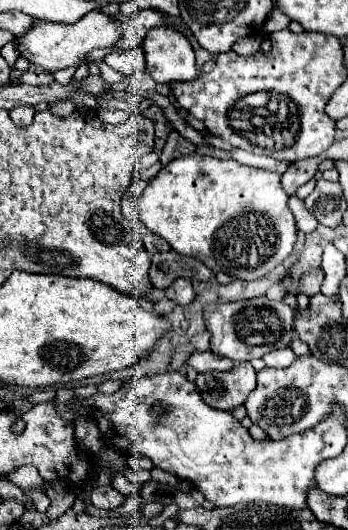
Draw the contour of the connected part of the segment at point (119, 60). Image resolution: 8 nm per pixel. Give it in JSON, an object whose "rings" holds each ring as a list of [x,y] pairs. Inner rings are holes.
{"rings":[[[137,47],[137,49],[131,49],[127,53],[113,53],[113,55],[107,55],[103,59],[111,69],[115,69],[117,73],[121,75],[133,75],[135,71],[143,71],[145,69],[145,55],[143,55],[143,49]]]}

